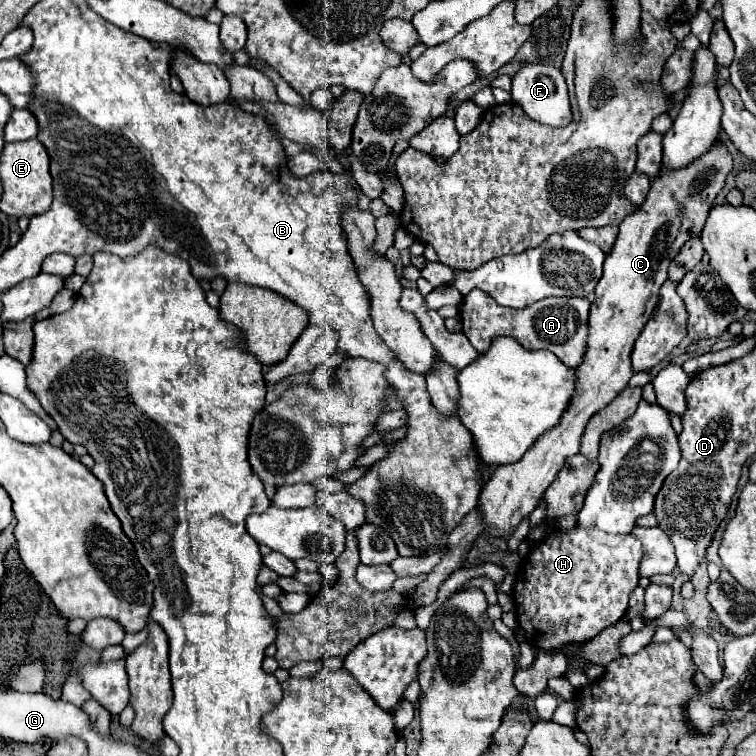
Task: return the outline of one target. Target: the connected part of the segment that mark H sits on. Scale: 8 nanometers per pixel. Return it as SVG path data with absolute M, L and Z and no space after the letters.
M575 527L569 533L553 533L541 545L537 545L527 561L521 565L517 583L513 589L513 601L517 609L519 625L527 631L527 643L539 649L559 649L571 643L587 643L601 629L617 623L629 603L631 591L639 581L639 561L643 547L631 535L607 535L599 529Z

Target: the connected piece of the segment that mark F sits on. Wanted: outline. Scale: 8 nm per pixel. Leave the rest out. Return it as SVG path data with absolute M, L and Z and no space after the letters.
M537 63L537 65L525 65L523 69L519 69L519 73L513 77L513 83L511 83L511 99L525 111L529 119L541 125L565 127L571 123L571 105L567 97L567 85L565 85L563 73L557 67Z

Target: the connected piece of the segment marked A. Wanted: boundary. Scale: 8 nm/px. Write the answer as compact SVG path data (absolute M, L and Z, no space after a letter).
M473 289L467 297L463 297L459 315L463 333L479 353L485 353L495 337L507 335L517 339L523 349L547 349L569 367L577 367L579 361L583 361L583 353L587 353L589 307L591 303L579 297L545 297L523 309L507 309L503 305L497 305L497 301L491 301L491 297L487 297L487 293L481 289Z

